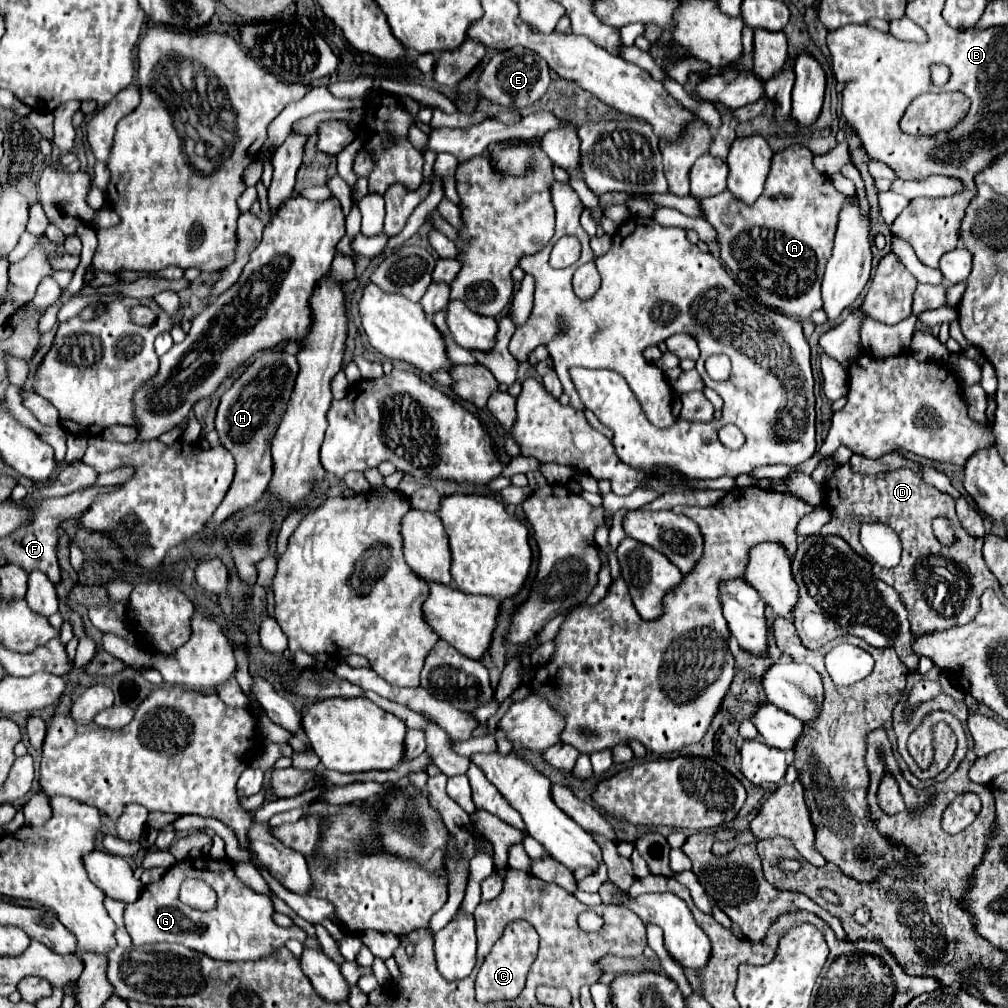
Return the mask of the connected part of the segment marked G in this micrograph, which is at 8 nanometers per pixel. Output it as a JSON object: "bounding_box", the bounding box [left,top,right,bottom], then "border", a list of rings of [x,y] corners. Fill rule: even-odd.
{"bounding_box":[126,859,306,961],"border":[[[184,859],[174,863],[160,881],[150,883],[142,889],[140,899],[126,907],[126,931],[132,937],[134,945],[152,945],[152,943],[180,943],[188,949],[204,953],[212,959],[222,961],[256,961],[264,959],[270,953],[278,951],[290,939],[298,939],[304,944],[306,931],[300,927],[280,927],[274,923],[274,903],[254,893],[246,887],[234,873],[234,867],[228,859]],[[184,879],[202,879],[218,895],[218,905],[212,911],[192,909],[178,899],[178,891]]]}

